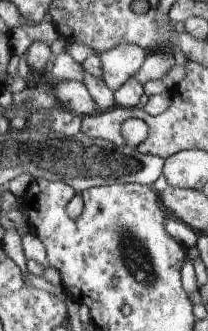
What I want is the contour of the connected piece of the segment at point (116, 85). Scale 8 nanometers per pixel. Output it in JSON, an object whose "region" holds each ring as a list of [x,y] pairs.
{"region":[[[121,45],[101,55],[105,68],[104,82],[109,91],[117,92],[146,63],[148,51],[139,45]]]}

